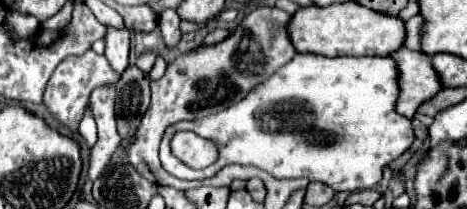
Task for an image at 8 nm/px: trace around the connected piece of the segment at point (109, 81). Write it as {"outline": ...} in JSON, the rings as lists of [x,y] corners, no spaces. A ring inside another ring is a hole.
{"outline":[[[88,50],[86,54],[80,54],[80,56],[68,56],[58,64],[58,68],[52,74],[52,78],[46,86],[46,92],[44,92],[44,104],[56,122],[60,122],[62,126],[66,126],[72,132],[78,132],[78,126],[84,118],[92,90],[100,88],[100,86],[116,86],[118,80],[120,80],[120,74],[116,74],[110,68],[110,64],[106,62],[106,58],[102,54]]]}

